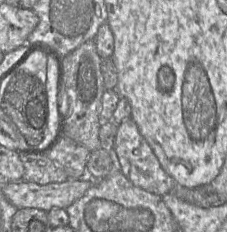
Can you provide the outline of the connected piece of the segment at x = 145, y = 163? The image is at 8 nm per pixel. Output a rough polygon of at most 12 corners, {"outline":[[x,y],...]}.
{"outline":[[131,117],[118,125],[120,171],[159,196],[175,181],[163,170]]}

